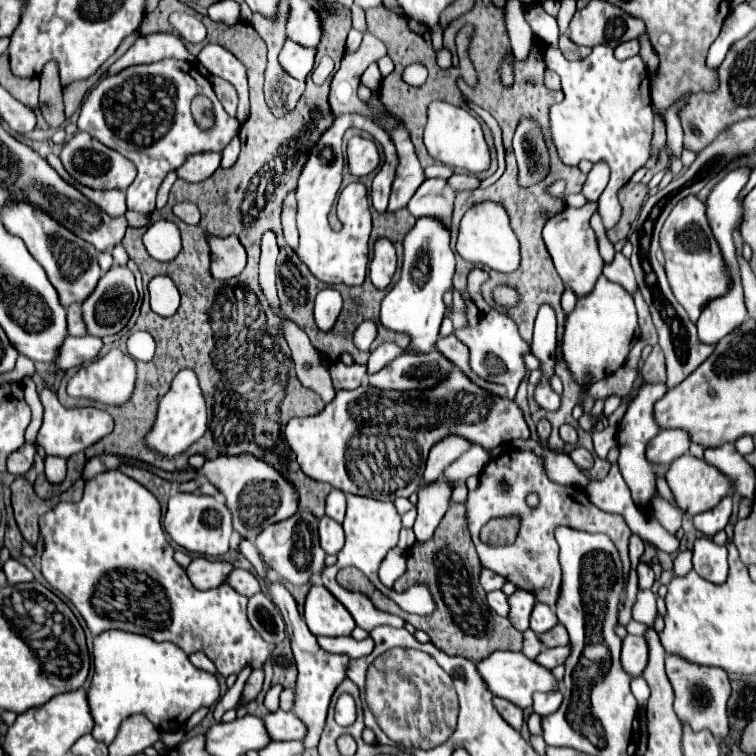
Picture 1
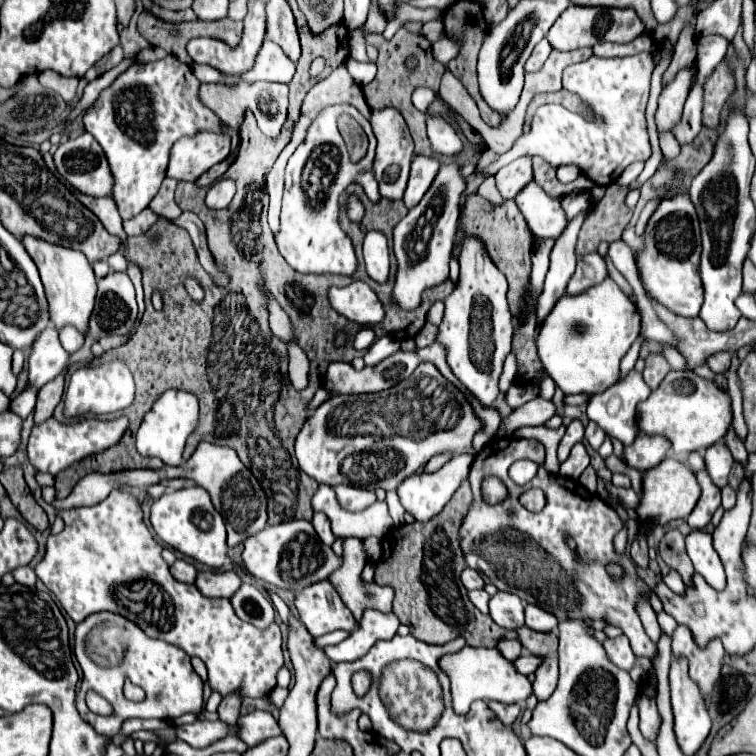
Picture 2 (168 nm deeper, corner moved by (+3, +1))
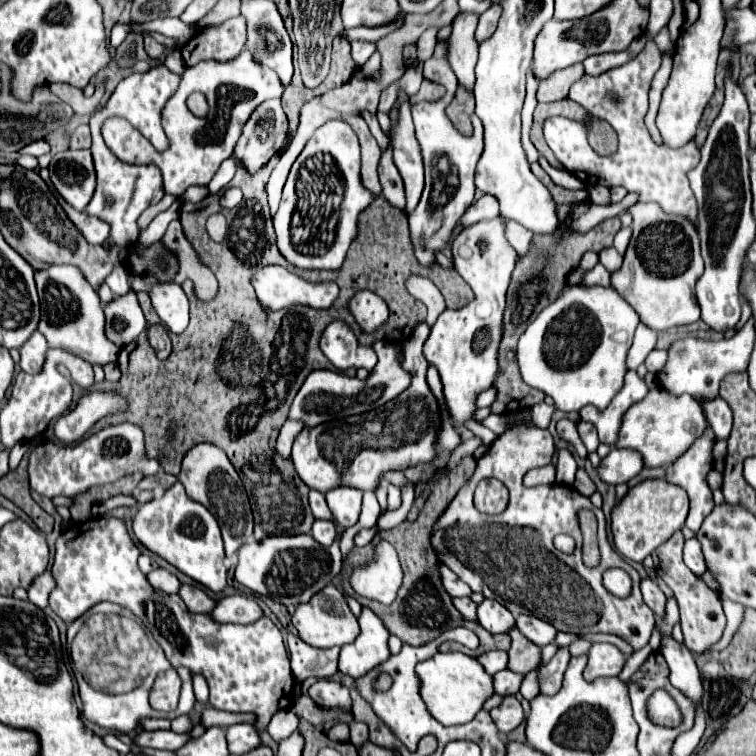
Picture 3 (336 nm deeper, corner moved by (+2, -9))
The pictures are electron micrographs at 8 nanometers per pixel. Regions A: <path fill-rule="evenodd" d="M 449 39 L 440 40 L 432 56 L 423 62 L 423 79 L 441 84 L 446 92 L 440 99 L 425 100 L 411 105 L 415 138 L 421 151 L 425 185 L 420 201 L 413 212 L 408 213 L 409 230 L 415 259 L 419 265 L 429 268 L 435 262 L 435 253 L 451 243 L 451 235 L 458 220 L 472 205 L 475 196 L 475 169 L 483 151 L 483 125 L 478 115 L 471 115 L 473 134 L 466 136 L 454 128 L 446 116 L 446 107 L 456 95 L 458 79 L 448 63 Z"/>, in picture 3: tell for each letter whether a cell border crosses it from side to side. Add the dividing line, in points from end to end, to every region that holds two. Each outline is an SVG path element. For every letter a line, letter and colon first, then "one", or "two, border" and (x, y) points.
A: one

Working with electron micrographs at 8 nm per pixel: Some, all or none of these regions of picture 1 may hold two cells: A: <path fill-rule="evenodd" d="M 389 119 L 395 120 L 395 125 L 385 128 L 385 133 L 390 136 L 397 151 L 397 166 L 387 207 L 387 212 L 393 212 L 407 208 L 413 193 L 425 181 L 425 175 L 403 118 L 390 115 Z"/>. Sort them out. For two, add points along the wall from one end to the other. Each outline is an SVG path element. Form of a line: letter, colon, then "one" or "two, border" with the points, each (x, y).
A: one

